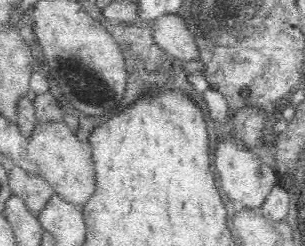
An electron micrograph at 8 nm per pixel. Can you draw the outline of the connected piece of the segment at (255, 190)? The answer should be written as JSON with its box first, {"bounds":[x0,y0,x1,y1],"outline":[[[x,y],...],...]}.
{"bounds":[214,140,278,209],"outline":[[[227,140],[220,141],[217,145],[214,165],[217,168],[216,173],[219,174],[219,182],[221,182],[223,192],[231,202],[235,203],[236,209],[259,208],[269,194],[269,190],[273,188],[273,185],[278,184],[276,170],[269,169],[265,163],[242,150],[242,147]]]}

